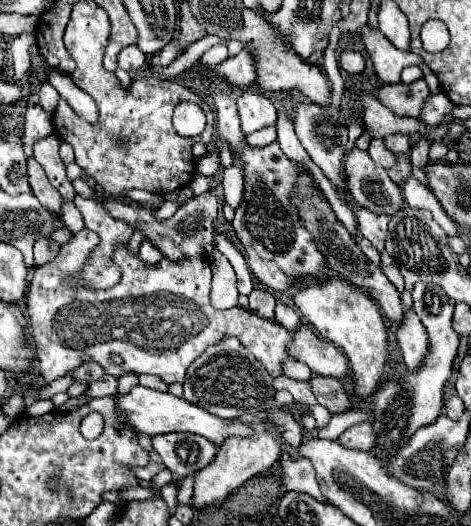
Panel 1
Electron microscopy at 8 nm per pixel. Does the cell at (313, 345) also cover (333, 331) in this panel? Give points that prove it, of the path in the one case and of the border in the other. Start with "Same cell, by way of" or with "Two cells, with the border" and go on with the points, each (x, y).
Two cells, with the border (307, 323), (313, 327), (313, 330), (315, 330), (316, 333), (320, 335), (321, 338), (324, 338), (325, 340), (332, 342), (347, 357), (351, 374)

